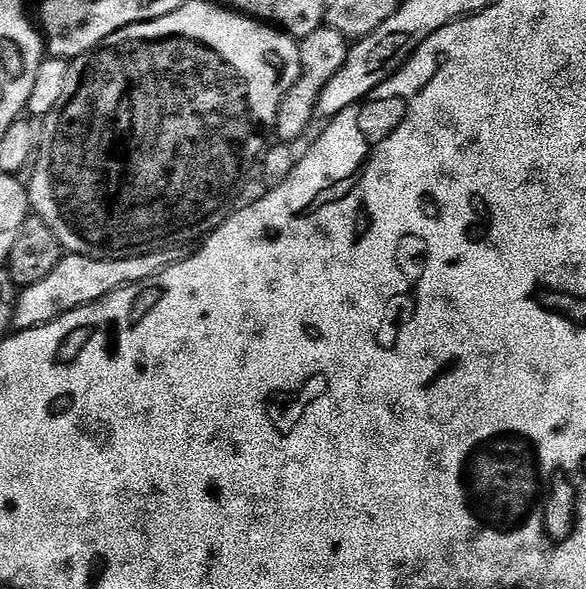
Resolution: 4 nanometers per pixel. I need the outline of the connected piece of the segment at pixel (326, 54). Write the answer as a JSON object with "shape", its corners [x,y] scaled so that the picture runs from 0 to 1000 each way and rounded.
{"shape":[[[549,42],[536,49],[536,56],[517,61],[510,68],[512,75],[512,129],[502,144],[481,165],[481,178],[474,185],[471,200],[469,228],[485,239],[505,239],[505,234],[524,219],[539,202],[539,180],[543,165],[549,165],[549,151],[563,144],[563,131],[584,117],[584,110],[594,95],[597,68],[592,59],[585,59],[577,49]]]}

